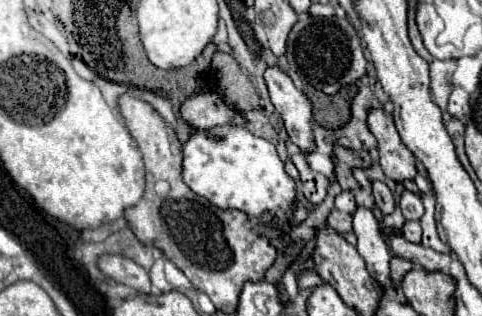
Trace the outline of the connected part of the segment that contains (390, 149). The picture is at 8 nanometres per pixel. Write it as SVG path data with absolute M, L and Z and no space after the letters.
M372 110L368 114L370 132L378 140L380 150L380 166L384 174L394 182L414 180L416 178L416 158L414 154L402 144L394 120L384 110Z

